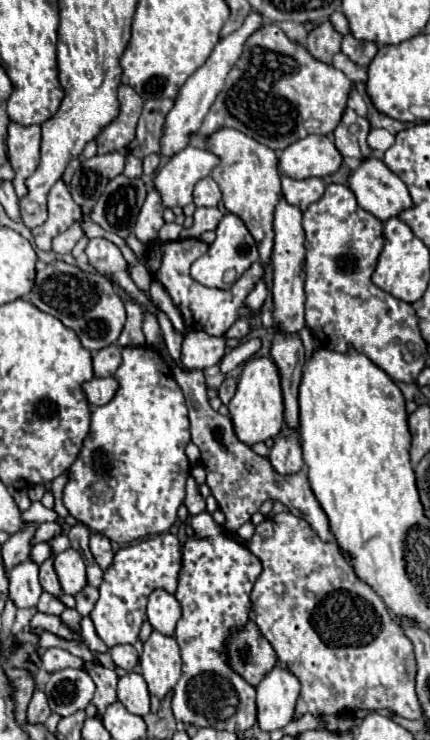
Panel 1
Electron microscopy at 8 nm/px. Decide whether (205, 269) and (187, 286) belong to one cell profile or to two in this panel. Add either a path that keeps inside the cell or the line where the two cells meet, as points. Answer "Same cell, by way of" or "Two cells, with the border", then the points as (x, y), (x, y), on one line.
Two cells, with the border (209, 246), (208, 251), (192, 264), (190, 274), (196, 282), (200, 282), (204, 286), (210, 288), (224, 288), (225, 286)

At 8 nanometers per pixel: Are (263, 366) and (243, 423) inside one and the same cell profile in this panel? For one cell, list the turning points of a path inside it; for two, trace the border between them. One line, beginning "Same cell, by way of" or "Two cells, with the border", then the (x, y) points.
Same cell, by way of (257, 373)

